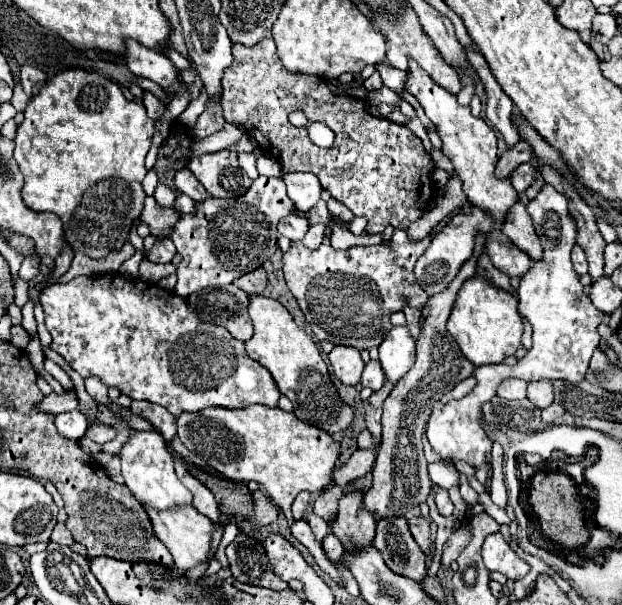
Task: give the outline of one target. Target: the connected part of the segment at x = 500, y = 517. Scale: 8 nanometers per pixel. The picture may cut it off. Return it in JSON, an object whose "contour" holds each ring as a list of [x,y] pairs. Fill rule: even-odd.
{"contour":[[[486,492],[480,494],[480,504],[484,506],[484,510],[486,510],[498,524],[510,524],[510,522],[512,522],[512,520],[508,518],[508,514],[506,514],[502,508],[498,508],[498,506],[490,500],[490,496],[488,496]]]}

